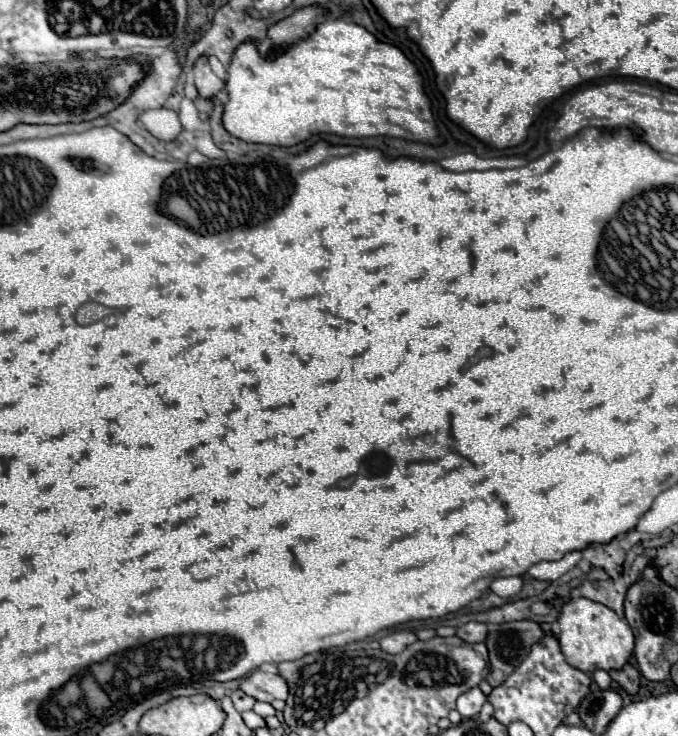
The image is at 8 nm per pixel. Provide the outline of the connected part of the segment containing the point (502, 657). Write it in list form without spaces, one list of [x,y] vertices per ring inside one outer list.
[[[533,620],[503,622],[493,626],[485,644],[489,648],[489,682],[501,684],[527,658],[531,646],[543,638],[543,628]]]

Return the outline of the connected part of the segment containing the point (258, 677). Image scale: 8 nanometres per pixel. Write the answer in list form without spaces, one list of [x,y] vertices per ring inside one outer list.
[[[255,670],[247,678],[243,678],[239,688],[245,694],[249,694],[261,702],[273,702],[275,698],[287,700],[287,694],[289,694],[289,686],[287,686],[287,682],[283,682],[283,676],[271,674],[271,672],[261,672],[261,670]]]

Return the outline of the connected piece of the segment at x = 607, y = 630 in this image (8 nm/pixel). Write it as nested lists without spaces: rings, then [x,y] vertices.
[[[587,598],[569,600],[561,610],[559,626],[561,626],[559,634],[561,652],[565,654],[571,666],[583,670],[585,674],[593,674],[597,668],[607,672],[621,670],[635,650],[635,636],[627,622],[621,620],[611,608]]]

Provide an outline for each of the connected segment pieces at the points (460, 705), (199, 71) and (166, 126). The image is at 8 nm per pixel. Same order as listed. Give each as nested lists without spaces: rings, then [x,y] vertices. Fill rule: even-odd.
[[[471,688],[469,692],[465,692],[457,698],[457,712],[463,718],[473,718],[481,712],[481,706],[485,704],[485,700],[487,700],[487,696],[479,688]]]
[[[197,58],[193,66],[193,74],[195,74],[195,86],[201,98],[213,98],[223,88],[223,80],[213,74],[207,58]]]
[[[167,108],[145,110],[143,114],[139,114],[139,122],[145,126],[147,132],[151,132],[159,140],[175,140],[181,132],[177,112]]]

